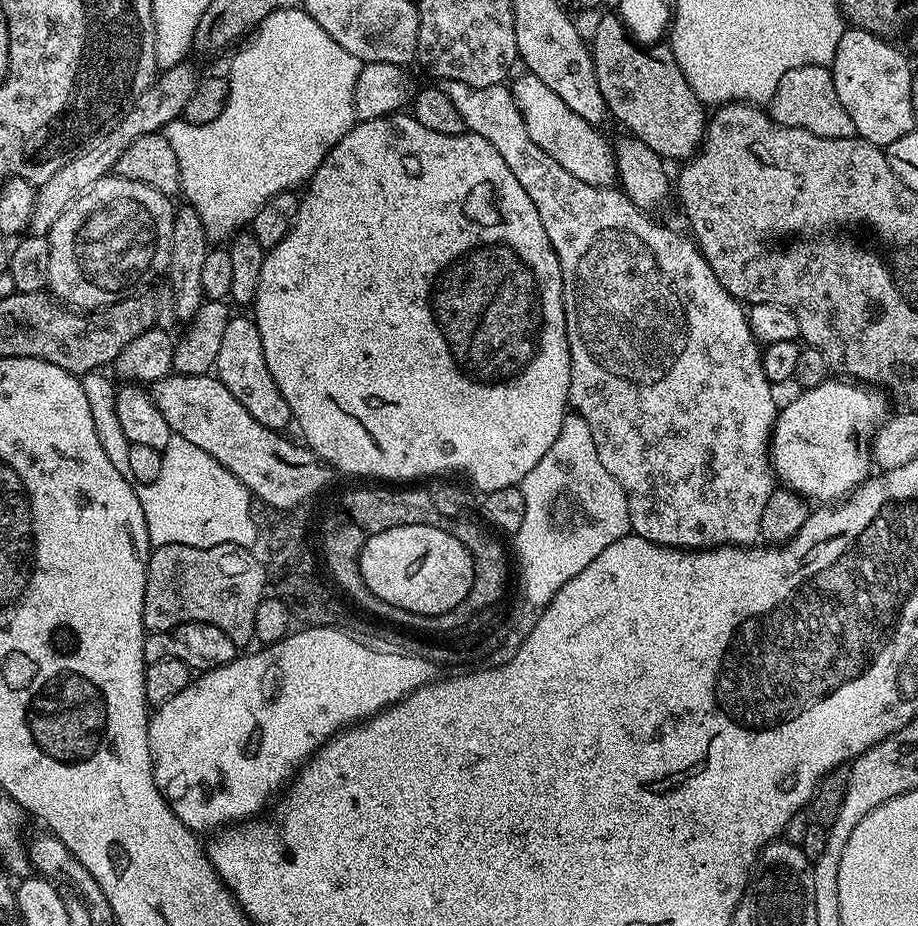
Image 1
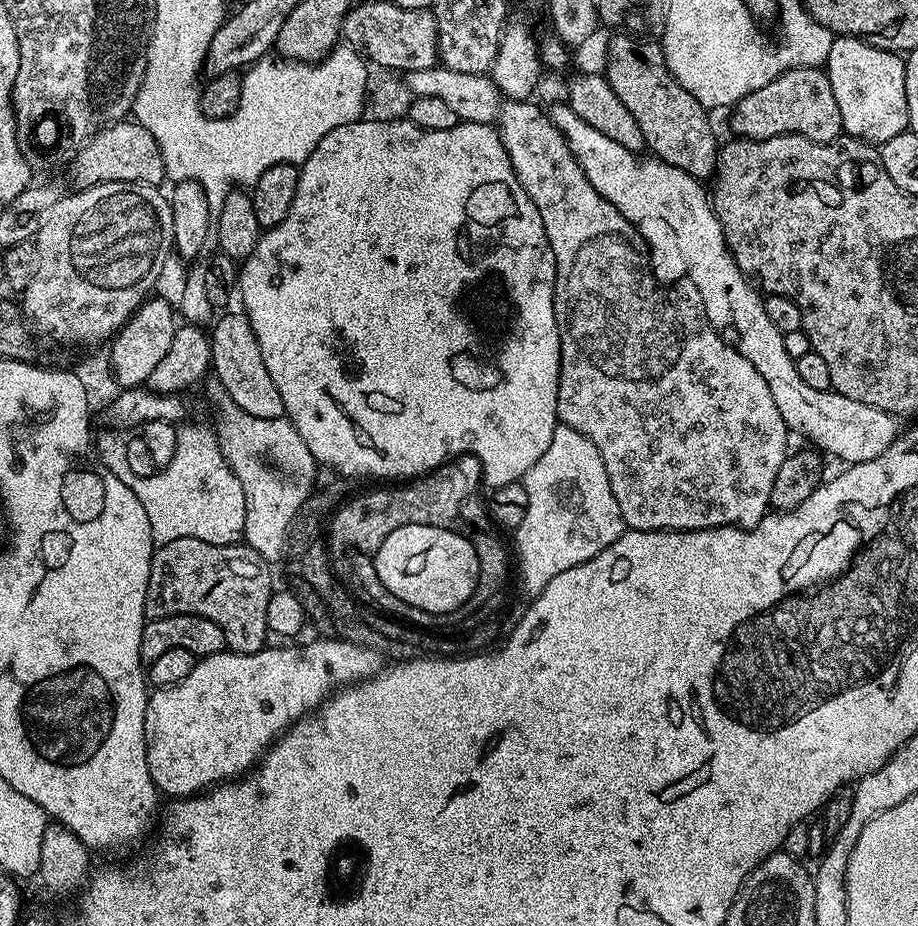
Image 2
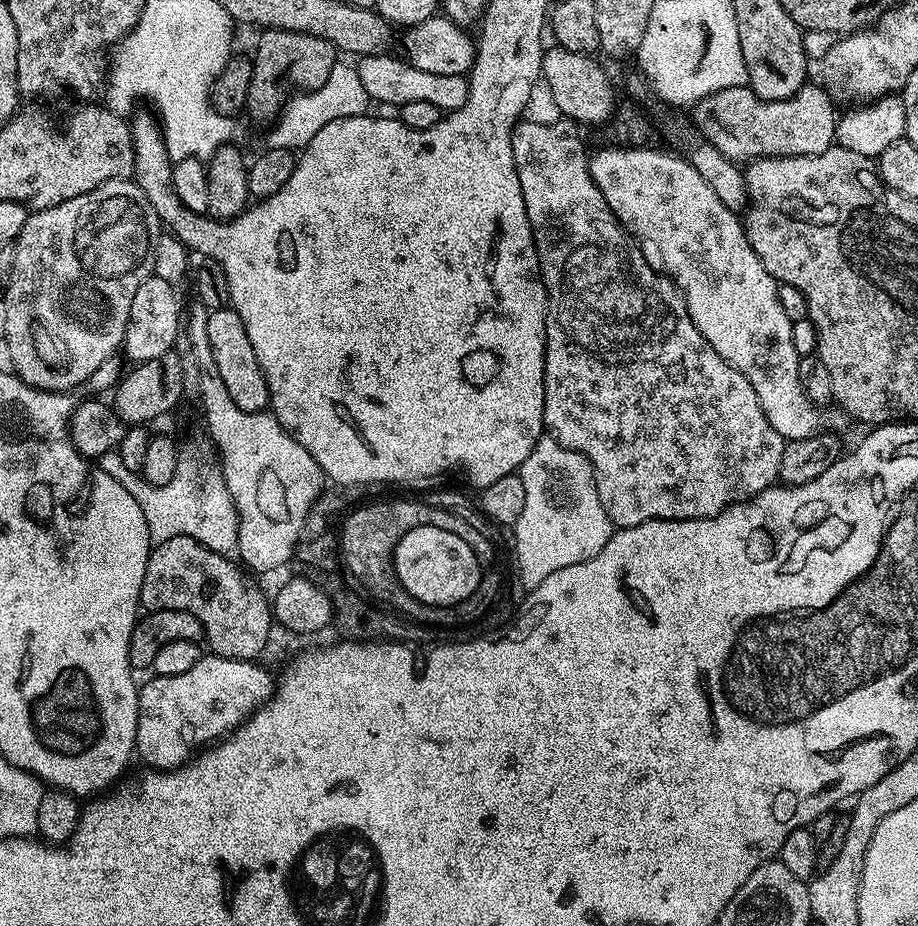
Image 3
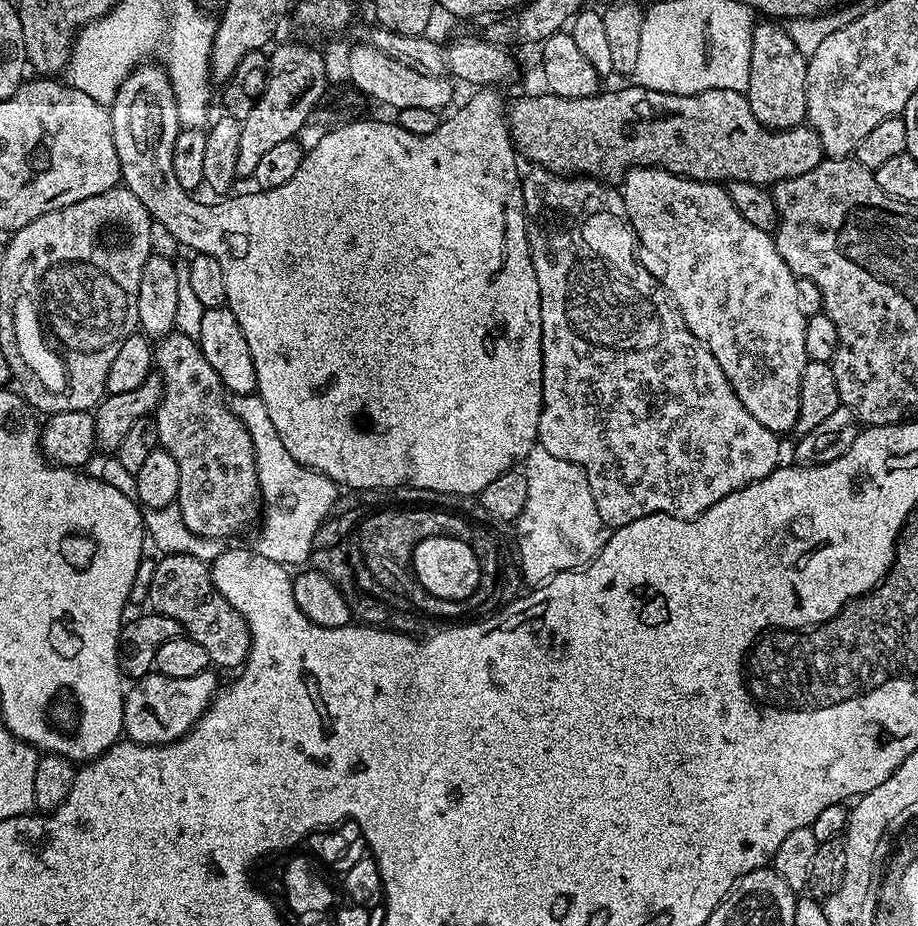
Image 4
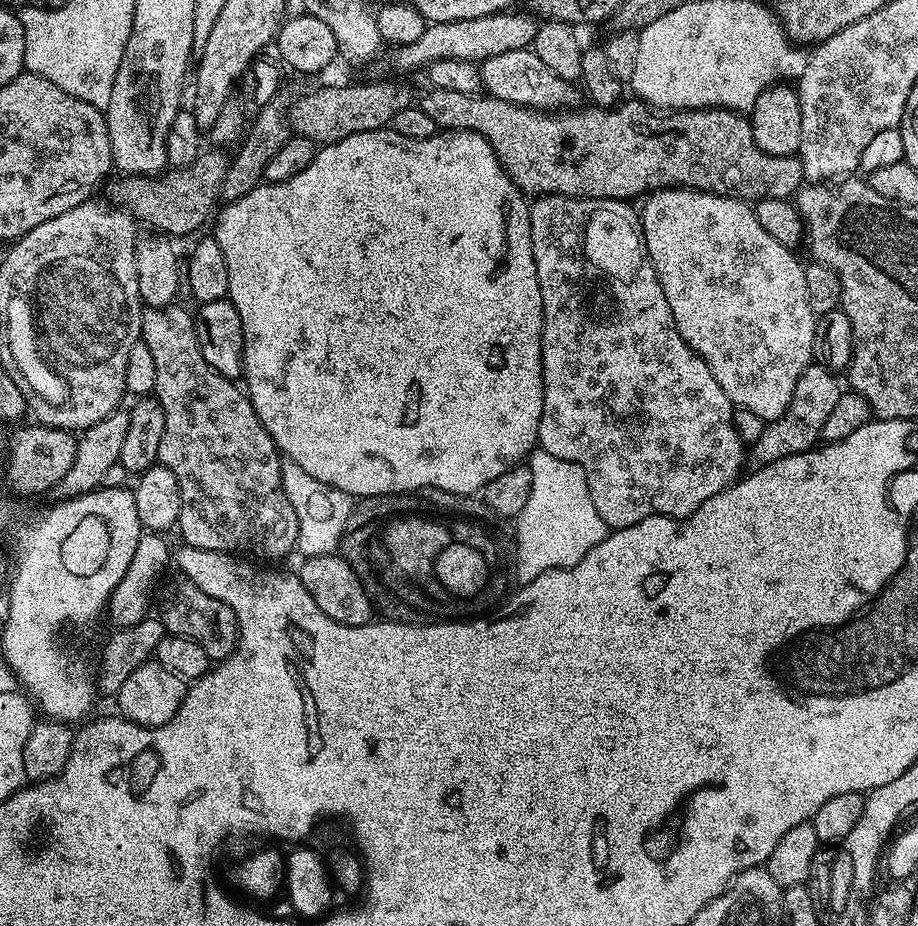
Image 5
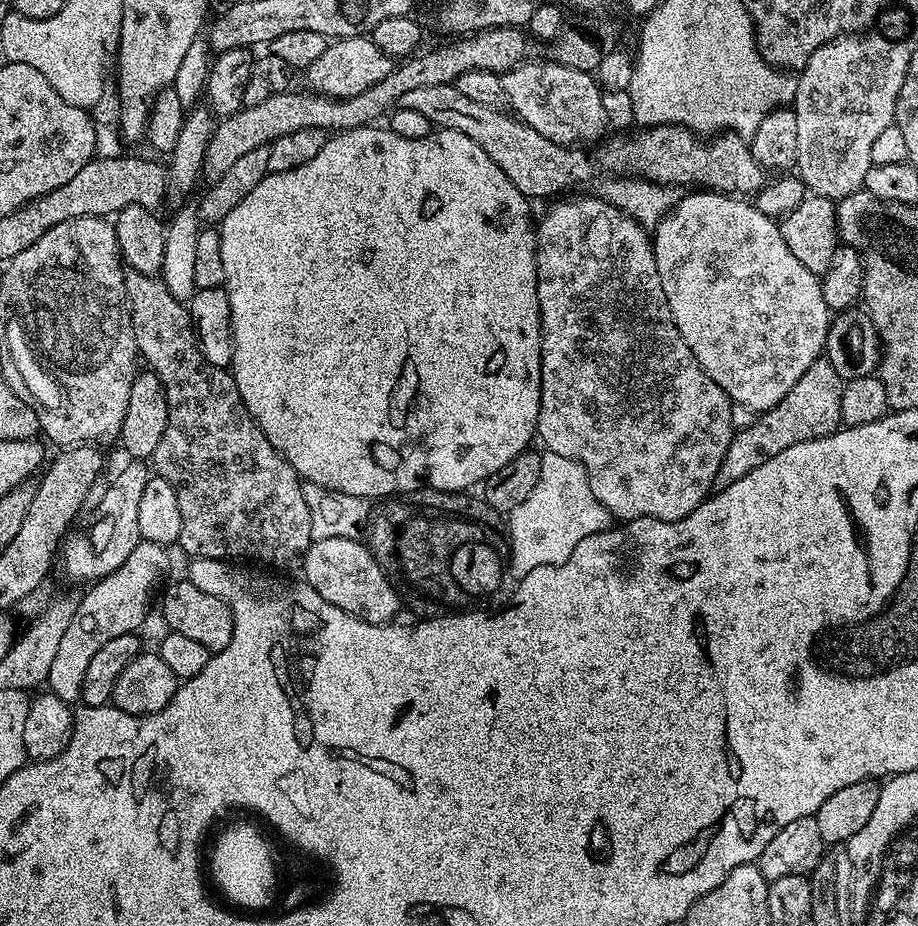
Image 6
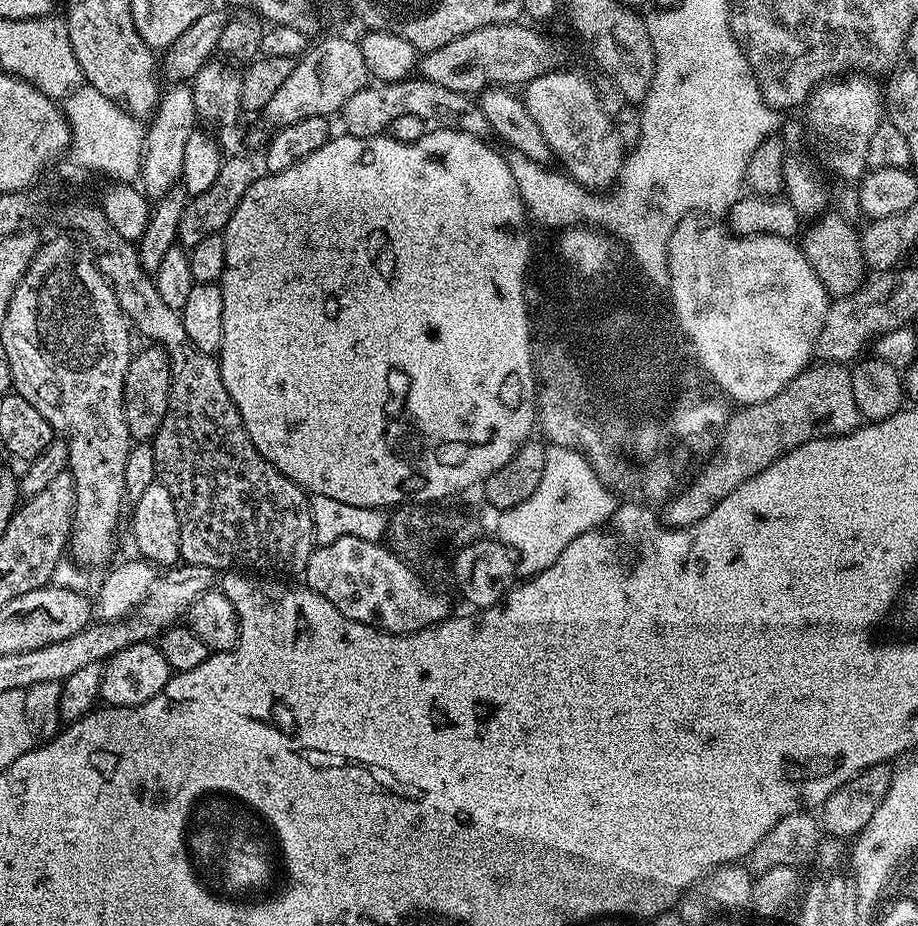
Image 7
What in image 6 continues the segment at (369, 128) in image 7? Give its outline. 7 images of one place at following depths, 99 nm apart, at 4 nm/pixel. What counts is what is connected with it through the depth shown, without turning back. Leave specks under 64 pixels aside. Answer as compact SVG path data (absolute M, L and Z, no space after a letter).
M455 84L418 86L418 90L402 94L399 107L415 110L425 118L430 118L437 129L458 130L466 134L466 138L474 138L474 142L486 150L490 162L494 162L494 166L498 166L498 170L502 170L502 174L506 174L506 178L518 186L520 193L529 198L556 196L567 188L586 183L592 176L592 160L584 153L587 151L583 147L550 142L550 138L542 138L538 130L515 115L481 106L471 98L466 98Z

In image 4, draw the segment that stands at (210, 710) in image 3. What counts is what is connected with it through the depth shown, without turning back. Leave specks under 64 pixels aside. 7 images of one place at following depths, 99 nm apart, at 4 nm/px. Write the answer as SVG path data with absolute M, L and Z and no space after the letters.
M155 670L141 676L124 693L123 735L133 744L169 744L181 740L200 721L218 691L215 671L194 678L166 678Z

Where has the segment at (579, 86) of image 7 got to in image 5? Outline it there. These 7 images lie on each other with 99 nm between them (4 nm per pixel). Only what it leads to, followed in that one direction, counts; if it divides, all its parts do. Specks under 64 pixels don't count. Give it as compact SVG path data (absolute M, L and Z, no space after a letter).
M519 48L494 55L493 58L481 61L479 70L483 91L494 98L541 110L568 110L577 103L577 85L554 74L533 49Z

